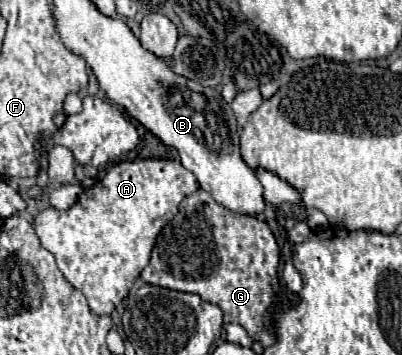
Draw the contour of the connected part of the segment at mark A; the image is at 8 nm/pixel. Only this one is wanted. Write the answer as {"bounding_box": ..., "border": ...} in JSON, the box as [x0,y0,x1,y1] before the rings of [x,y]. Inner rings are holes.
{"bounding_box":[35,160,199,314],"border":[[[133,160],[113,164],[107,174],[93,186],[83,188],[83,194],[67,210],[47,208],[35,218],[35,232],[41,246],[53,252],[63,276],[85,294],[91,310],[95,314],[111,314],[115,306],[127,296],[133,282],[139,278],[145,264],[149,264],[149,254],[153,250],[155,238],[161,228],[173,220],[181,200],[199,188],[193,172],[185,170],[179,160]]]}

